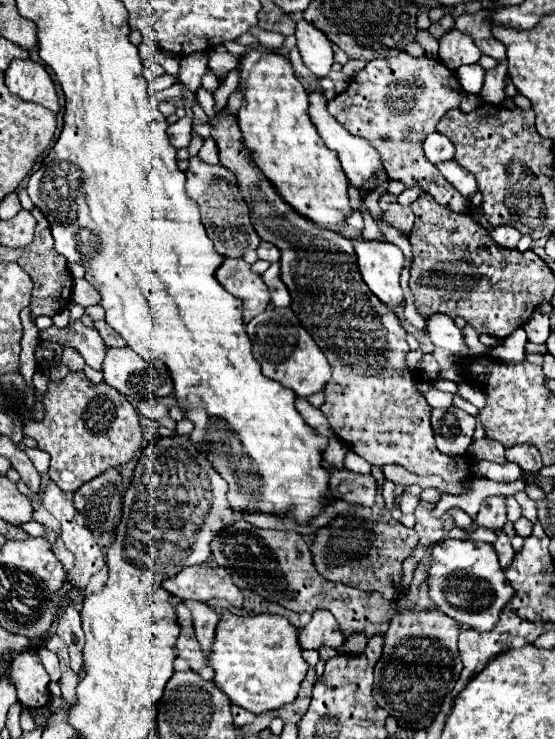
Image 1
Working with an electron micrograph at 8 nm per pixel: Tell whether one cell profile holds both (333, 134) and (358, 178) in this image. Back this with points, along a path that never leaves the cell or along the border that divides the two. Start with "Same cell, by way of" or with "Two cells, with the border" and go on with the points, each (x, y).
Same cell, by way of (356, 177)

